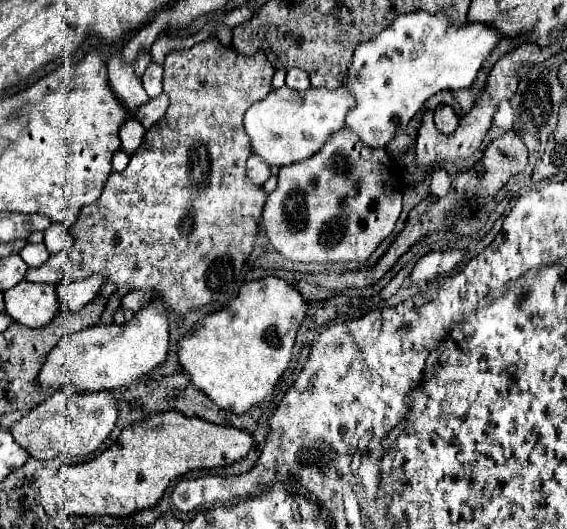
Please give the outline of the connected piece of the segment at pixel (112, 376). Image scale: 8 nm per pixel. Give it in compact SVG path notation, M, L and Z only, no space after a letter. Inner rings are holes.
M145 306L141 308L135 318L123 326L119 324L97 324L91 328L85 328L73 336L69 336L67 340L63 340L43 362L41 372L37 374L37 384L45 386L45 388L57 388L57 386L71 386L81 390L81 392L99 392L99 390L119 390L119 388L127 388L131 384L135 384L137 380L141 380L143 376L147 376L153 368L157 368L159 364L165 362L167 358L167 350L169 350L169 322L167 322L167 314L163 306ZM97 368L105 370L105 374L97 374Z

